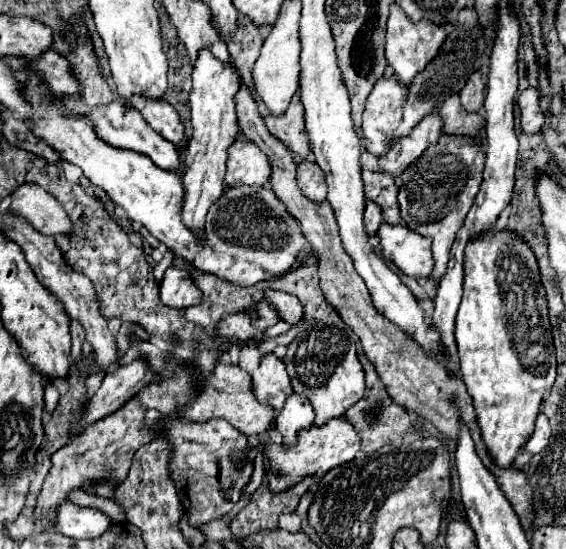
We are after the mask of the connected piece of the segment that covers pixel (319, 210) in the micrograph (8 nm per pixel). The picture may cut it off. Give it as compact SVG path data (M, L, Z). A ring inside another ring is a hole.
M240 81L240 91L236 95L236 115L238 115L238 125L240 125L242 135L248 141L256 143L260 149L264 149L264 153L268 155L270 167L272 167L270 189L286 205L288 213L300 223L302 235L312 245L312 251L318 257L320 289L322 289L326 301L338 311L342 321L360 337L364 355L376 367L376 373L378 373L380 381L384 383L392 401L396 405L402 405L408 411L414 411L416 415L420 415L422 421L434 425L446 439L452 439L452 441L456 441L456 417L464 417L464 421L468 421L468 425L472 425L472 439L476 441L476 449L480 449L480 457L484 457L484 463L488 465L488 469L494 471L496 481L502 485L502 491L506 493L508 501L512 503L516 515L520 517L522 527L530 529L532 527L532 489L530 489L524 473L516 471L512 467L500 469L492 463L492 459L488 459L488 453L480 439L480 429L476 425L476 413L472 409L472 399L468 397L462 379L448 377L448 373L444 373L444 369L440 369L440 365L432 365L432 361L428 361L428 357L424 357L424 353L420 353L420 349L416 349L416 345L412 345L412 341L408 341L408 337L404 337L404 333L400 333L400 329L396 329L390 321L384 321L384 317L380 317L380 313L376 313L372 301L368 301L368 289L366 289L364 281L360 281L360 275L354 273L352 259L348 257L348 253L344 253L332 207L328 205L328 201L322 201L322 203L308 201L300 193L300 189L296 185L294 157L292 157L292 153L288 153L288 149L282 145L282 141L276 139L266 129L264 119L258 111L258 105L250 93L250 87L244 81ZM448 393L456 393L456 403L460 405L460 413L456 413L456 409L452 409L452 405L448 405Z

